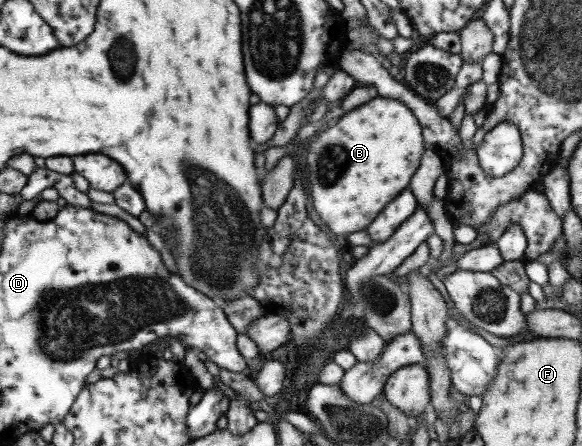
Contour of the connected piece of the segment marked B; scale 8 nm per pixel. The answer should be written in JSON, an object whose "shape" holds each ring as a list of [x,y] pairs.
{"shape":[[[377,95],[370,103],[348,113],[348,119],[340,119],[338,125],[314,137],[309,144],[310,153],[307,152],[305,163],[308,167],[306,173],[310,171],[310,177],[306,175],[306,179],[310,179],[308,189],[312,189],[316,216],[335,234],[345,238],[349,233],[365,231],[378,213],[382,213],[384,207],[412,183],[412,177],[428,148],[422,124],[416,116],[402,100]]]}

